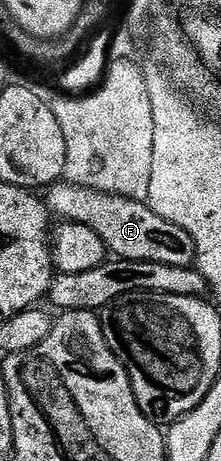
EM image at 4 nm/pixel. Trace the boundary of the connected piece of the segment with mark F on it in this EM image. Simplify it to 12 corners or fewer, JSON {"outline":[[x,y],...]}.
{"outline":[[66,181],[52,216],[91,225],[116,259],[178,267],[193,237],[146,203]]}

